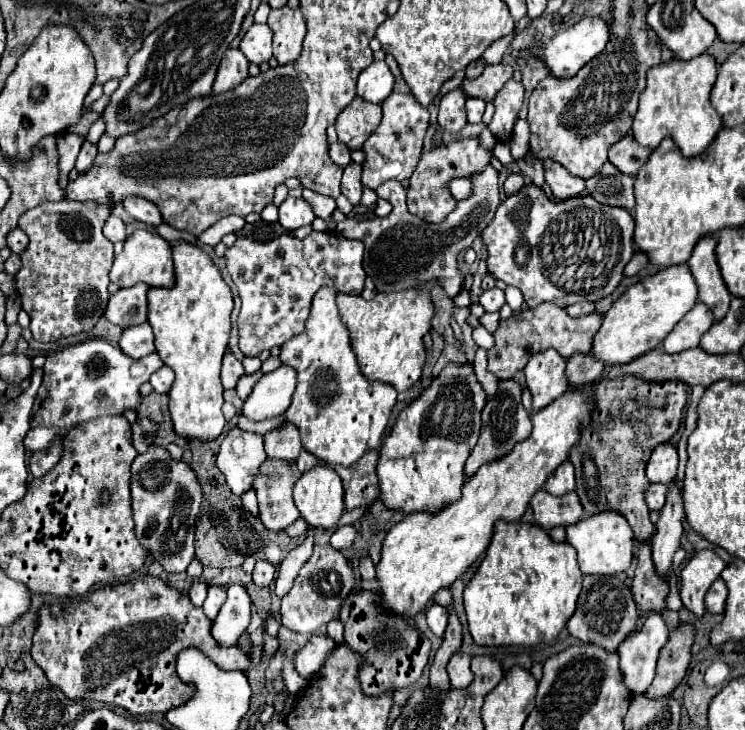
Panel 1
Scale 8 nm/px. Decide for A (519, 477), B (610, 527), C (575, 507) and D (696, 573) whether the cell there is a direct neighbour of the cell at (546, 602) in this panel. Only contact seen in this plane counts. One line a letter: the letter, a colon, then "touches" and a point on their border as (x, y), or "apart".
A: touches (494, 531)
B: touches (576, 556)
C: touches (541, 527)
D: apart

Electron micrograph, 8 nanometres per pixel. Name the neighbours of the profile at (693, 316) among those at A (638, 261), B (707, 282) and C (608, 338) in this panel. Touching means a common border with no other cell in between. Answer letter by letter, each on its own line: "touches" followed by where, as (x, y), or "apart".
A: apart
B: touches (708, 308)
C: touches (676, 323)

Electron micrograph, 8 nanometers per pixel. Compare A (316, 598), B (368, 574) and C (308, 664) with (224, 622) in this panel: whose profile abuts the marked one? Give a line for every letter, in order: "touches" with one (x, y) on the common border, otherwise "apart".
A: apart
B: apart
C: apart

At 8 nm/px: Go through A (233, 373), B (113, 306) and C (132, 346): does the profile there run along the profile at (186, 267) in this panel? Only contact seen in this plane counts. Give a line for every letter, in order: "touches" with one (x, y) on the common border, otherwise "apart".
A: touches (220, 371)
B: touches (147, 304)
C: touches (153, 335)

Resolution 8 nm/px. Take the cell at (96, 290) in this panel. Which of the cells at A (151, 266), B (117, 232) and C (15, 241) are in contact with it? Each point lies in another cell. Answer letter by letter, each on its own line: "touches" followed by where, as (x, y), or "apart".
A: touches (110, 268)
B: touches (104, 233)
C: touches (26, 236)

